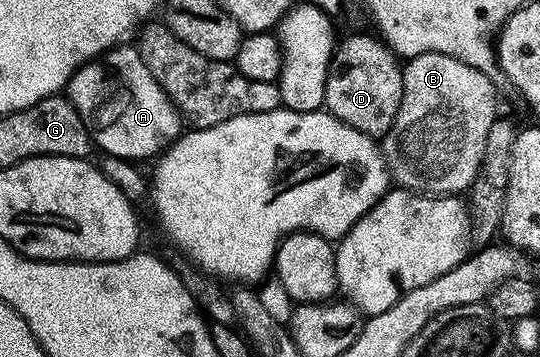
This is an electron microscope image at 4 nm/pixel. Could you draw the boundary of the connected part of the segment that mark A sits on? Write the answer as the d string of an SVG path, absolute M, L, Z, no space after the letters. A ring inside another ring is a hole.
M119 46L109 48L95 60L89 60L82 64L72 74L68 85L68 98L72 106L80 114L84 126L90 132L90 139L95 145L103 149L105 155L143 162L151 156L157 157L171 142L178 139L180 135L180 117L174 109L174 104L164 94L164 90L152 78L152 70L144 66L144 58L140 58L137 47Z

